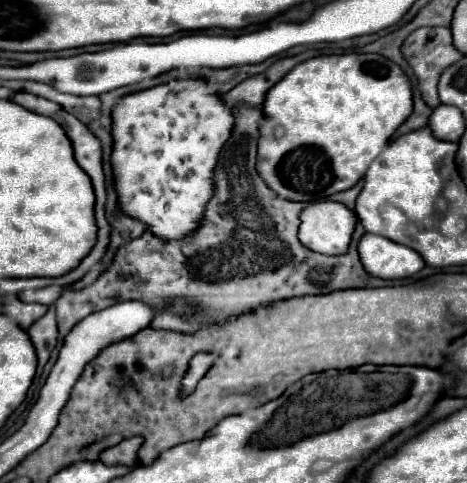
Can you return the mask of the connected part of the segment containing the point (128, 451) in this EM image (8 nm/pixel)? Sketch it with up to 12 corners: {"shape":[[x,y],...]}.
{"shape":[[142,438],[122,440],[100,454],[104,464],[132,466]]}

